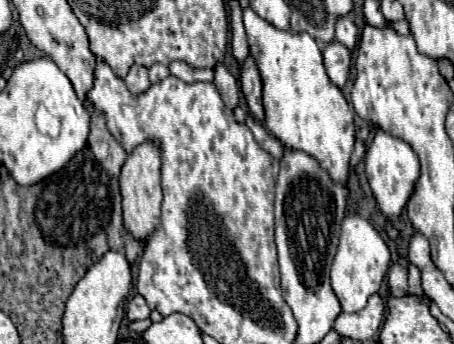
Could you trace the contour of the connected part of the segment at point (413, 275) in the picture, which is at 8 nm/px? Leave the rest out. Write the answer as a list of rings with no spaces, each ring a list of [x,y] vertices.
[[[410,265],[408,271],[408,293],[414,297],[424,297],[424,291],[420,287],[420,271],[414,265]]]

